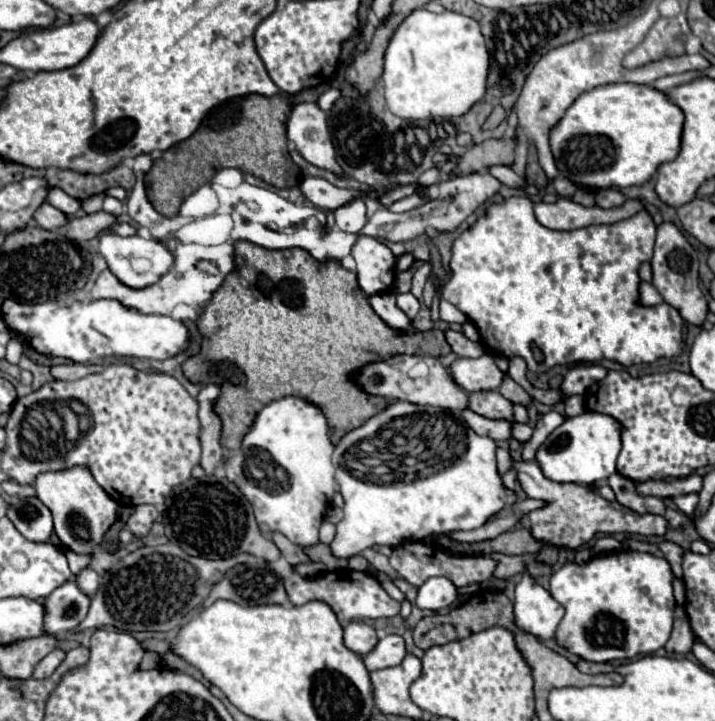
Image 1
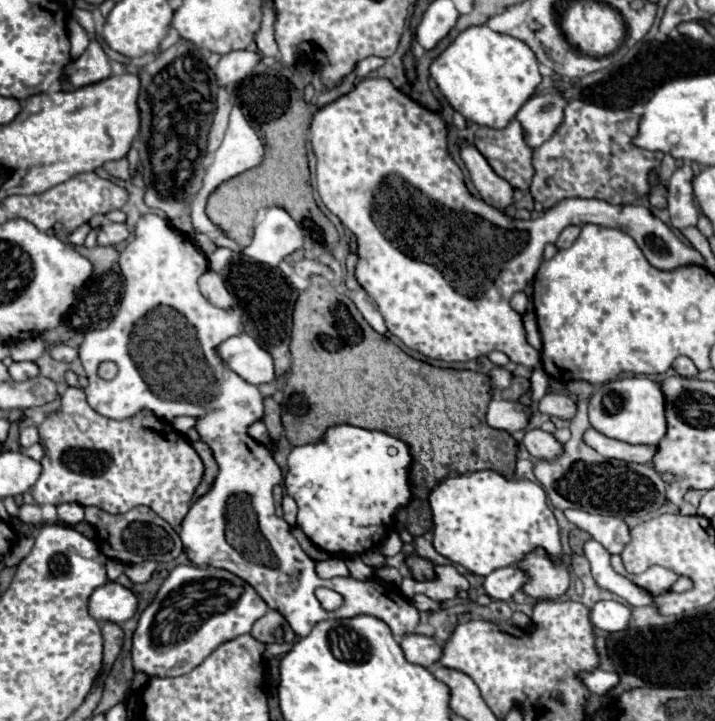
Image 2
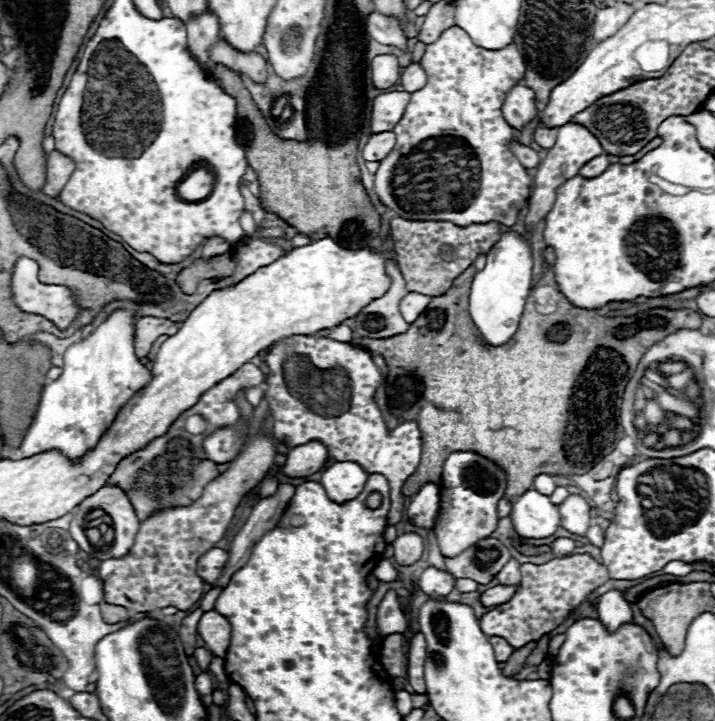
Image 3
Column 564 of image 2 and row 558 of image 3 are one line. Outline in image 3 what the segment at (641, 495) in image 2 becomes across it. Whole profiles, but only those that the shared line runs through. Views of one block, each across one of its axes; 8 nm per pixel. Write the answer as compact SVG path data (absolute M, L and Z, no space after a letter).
M484 538L462 554L444 558L444 564L454 578L470 578L478 584L490 584L508 560L510 550L500 540Z

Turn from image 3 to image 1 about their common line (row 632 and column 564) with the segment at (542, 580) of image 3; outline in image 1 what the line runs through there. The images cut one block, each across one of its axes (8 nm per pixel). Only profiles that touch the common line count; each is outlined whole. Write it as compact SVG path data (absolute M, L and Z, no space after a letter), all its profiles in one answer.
M512 460L512 470L516 470L516 480L520 482L522 490L530 498L540 498L540 500L548 502L546 508L534 510L530 514L532 536L538 540L544 540L548 544L574 550L574 548L586 544L588 540L592 540L596 532L604 532L604 534L630 532L630 534L642 534L642 536L664 536L664 532L668 528L668 522L664 516L636 514L618 502L604 500L596 490L592 490L588 486L556 484L556 482L544 478L544 474L536 462L524 462L524 460L514 462Z

